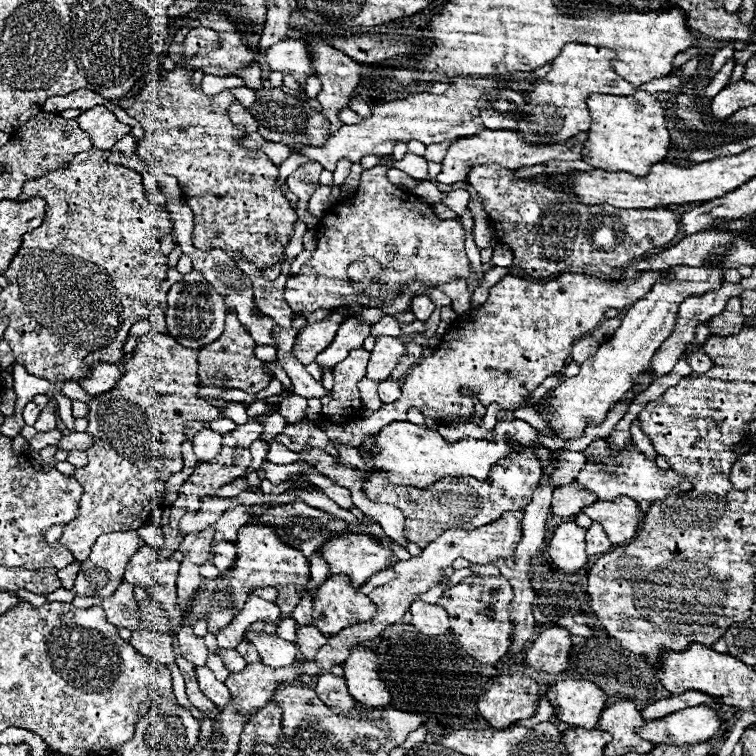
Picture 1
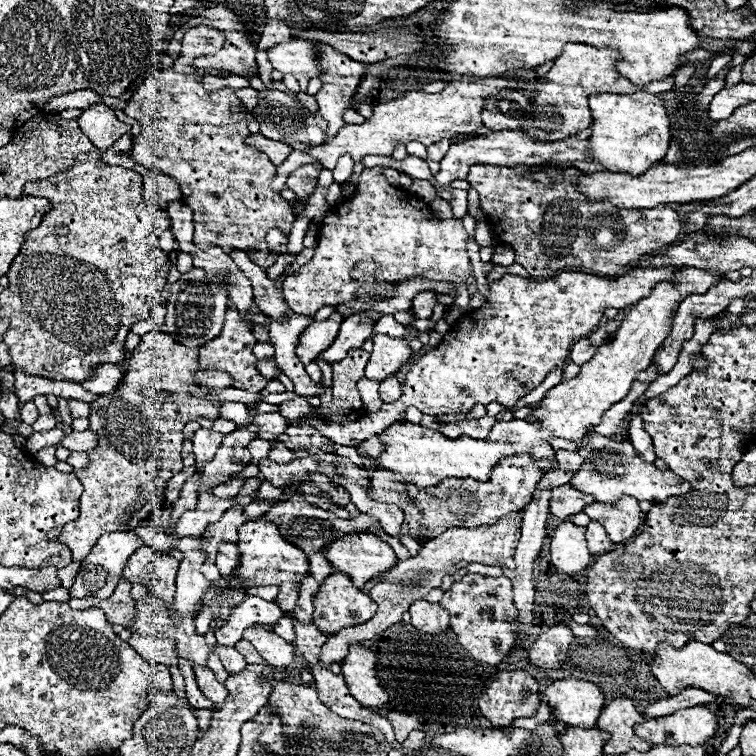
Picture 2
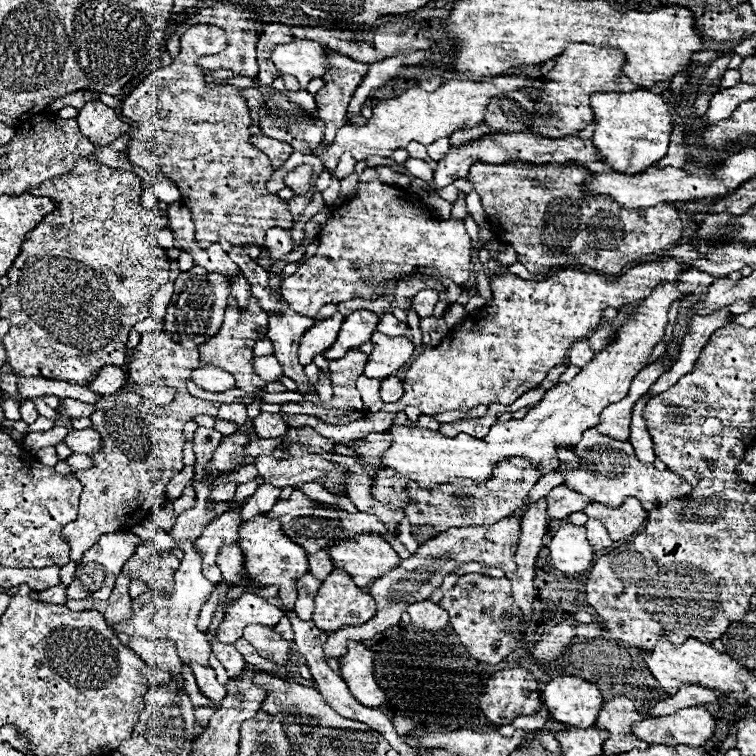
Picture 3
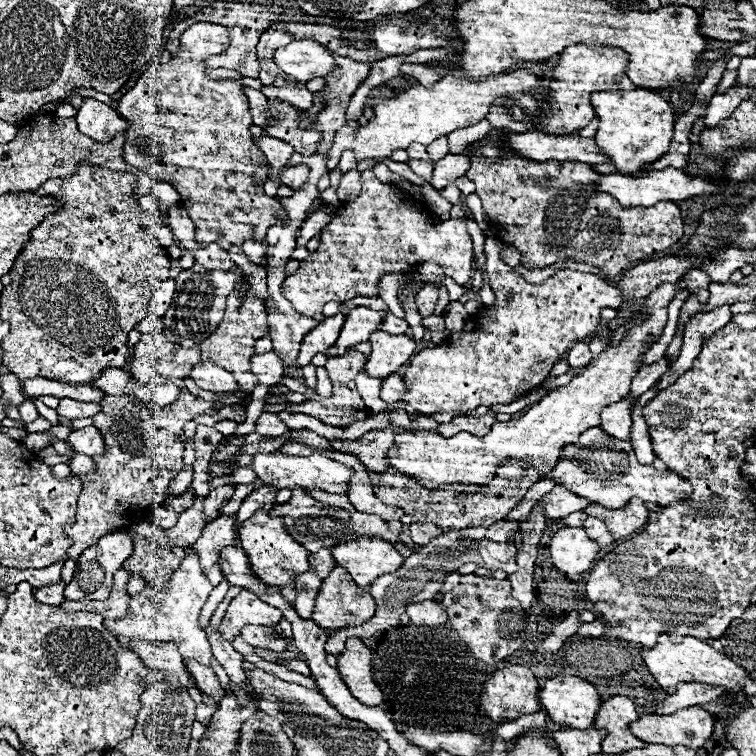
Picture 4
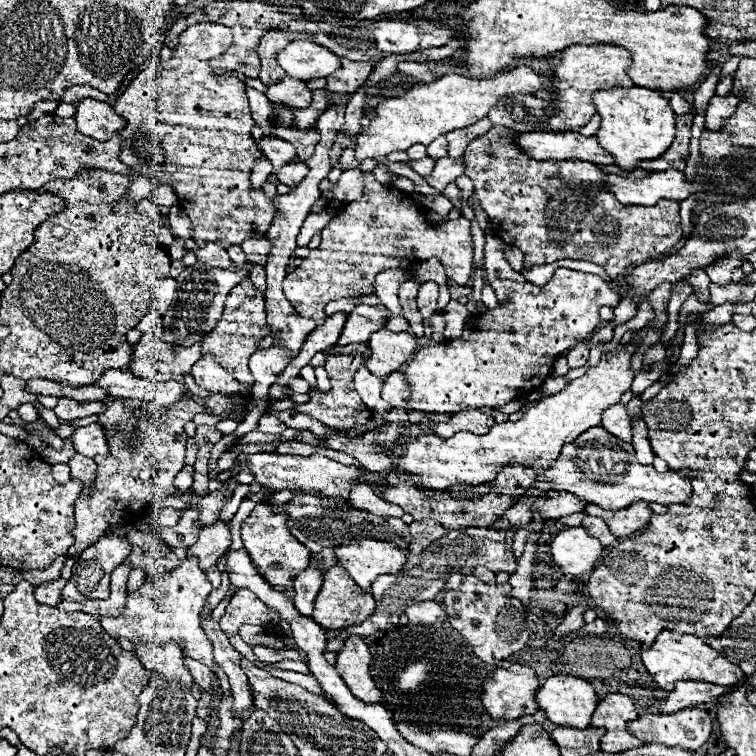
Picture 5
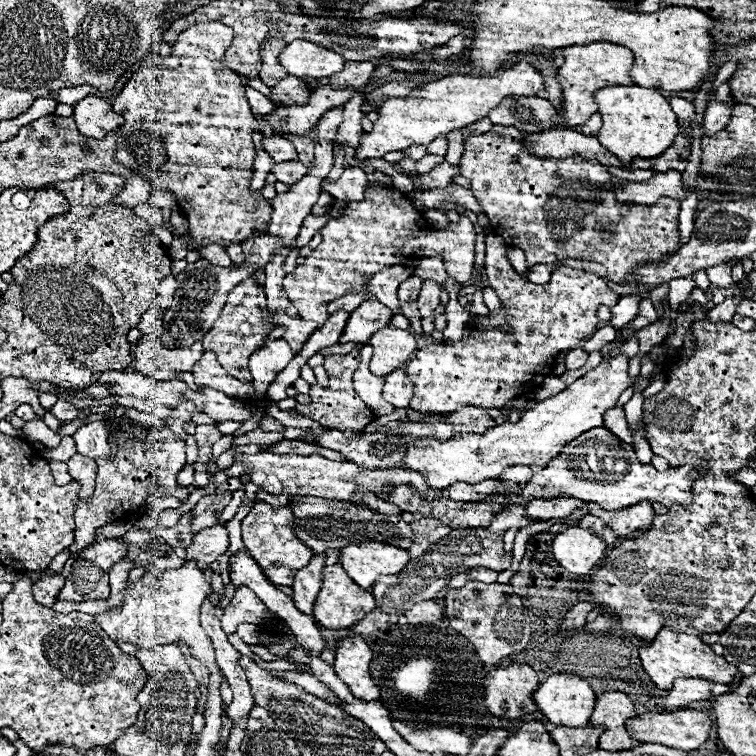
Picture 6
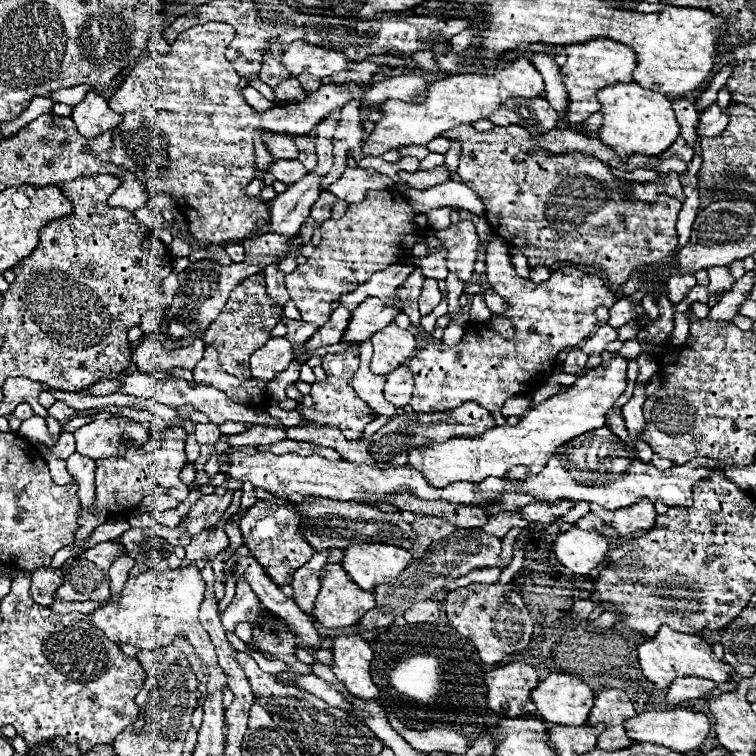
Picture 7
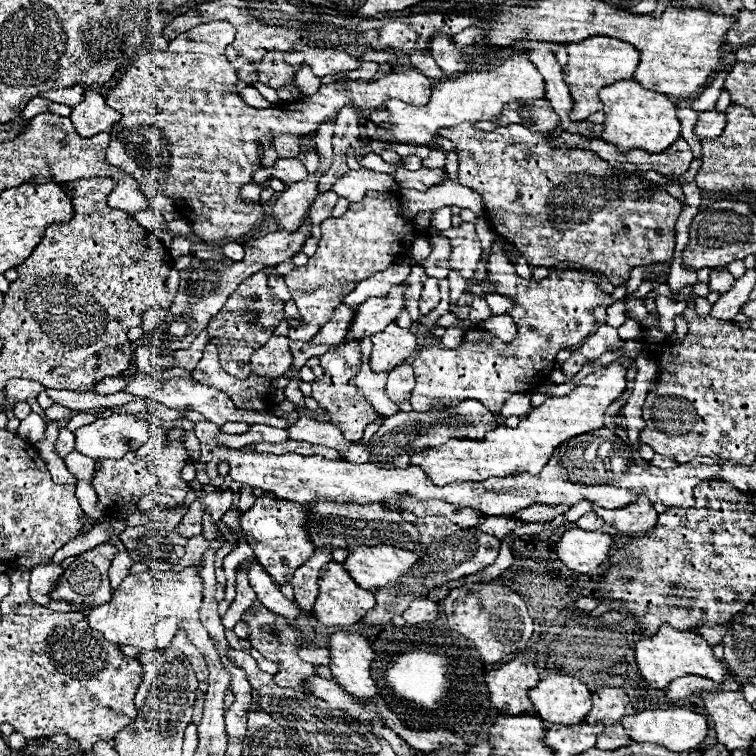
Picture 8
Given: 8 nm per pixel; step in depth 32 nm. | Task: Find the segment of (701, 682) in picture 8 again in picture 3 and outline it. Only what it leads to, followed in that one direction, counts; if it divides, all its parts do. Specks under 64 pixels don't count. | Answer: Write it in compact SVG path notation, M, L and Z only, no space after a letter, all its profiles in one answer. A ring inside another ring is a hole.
M682 684L682 688L680 688L674 696L670 696L670 698L658 702L648 714L650 714L650 716L674 714L676 710L682 710L682 708L702 706L702 704L706 704L706 702L714 702L714 700L718 700L720 694L722 694L722 692L714 692L714 690L702 688L702 686L698 686L698 684Z

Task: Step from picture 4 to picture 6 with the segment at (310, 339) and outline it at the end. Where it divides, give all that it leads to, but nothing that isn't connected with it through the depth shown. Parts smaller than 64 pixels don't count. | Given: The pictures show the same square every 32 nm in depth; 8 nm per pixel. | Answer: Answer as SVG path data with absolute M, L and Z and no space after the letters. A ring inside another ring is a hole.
M336 310L328 322L324 326L320 326L312 336L310 340L304 344L302 352L298 356L294 356L294 360L290 364L306 364L310 360L310 356L314 356L320 348L326 348L326 346L332 346L332 344L338 344L340 336L342 336L342 328L346 326L346 320L350 318L350 312L346 310Z

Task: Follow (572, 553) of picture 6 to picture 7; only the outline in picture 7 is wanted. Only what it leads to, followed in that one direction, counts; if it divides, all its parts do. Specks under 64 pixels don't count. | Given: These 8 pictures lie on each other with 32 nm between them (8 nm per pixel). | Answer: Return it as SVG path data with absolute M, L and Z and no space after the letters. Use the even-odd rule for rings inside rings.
M574 526L556 538L554 552L558 560L572 572L588 574L604 560L608 546L608 536Z

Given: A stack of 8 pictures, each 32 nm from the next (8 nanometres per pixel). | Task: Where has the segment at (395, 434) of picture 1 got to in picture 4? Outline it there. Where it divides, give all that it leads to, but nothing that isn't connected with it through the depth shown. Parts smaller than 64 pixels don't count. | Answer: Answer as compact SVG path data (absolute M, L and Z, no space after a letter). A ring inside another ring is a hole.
M694 268L688 274L684 274L674 286L660 284L644 300L644 306L650 314L650 318L644 324L626 330L618 346L604 350L600 358L586 368L584 374L572 378L572 382L562 386L560 390L548 392L538 404L530 406L522 418L492 424L486 436L478 438L468 432L458 432L452 438L442 438L438 432L428 430L400 430L394 446L388 450L390 466L404 476L408 474L418 478L418 482L430 490L438 490L446 484L488 484L494 478L494 470L512 458L530 464L538 472L550 472L550 468L554 468L558 460L562 446L574 444L584 430L600 426L600 412L606 406L620 402L622 396L628 394L630 382L638 372L634 362L638 360L638 356L642 358L650 348L650 334L656 338L662 334L666 326L666 308L670 304L674 290L690 288L694 294L704 294L710 282L712 280L706 272Z

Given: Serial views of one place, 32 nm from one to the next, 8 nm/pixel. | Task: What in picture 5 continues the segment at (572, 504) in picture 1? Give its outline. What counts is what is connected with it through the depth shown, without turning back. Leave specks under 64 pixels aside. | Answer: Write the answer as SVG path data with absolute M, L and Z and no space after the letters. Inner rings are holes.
M554 492L552 496L540 496L538 500L534 500L532 506L534 506L534 510L536 510L544 520L550 520L550 518L564 518L564 516L582 512L586 504L588 504L588 502L578 500L574 494Z

